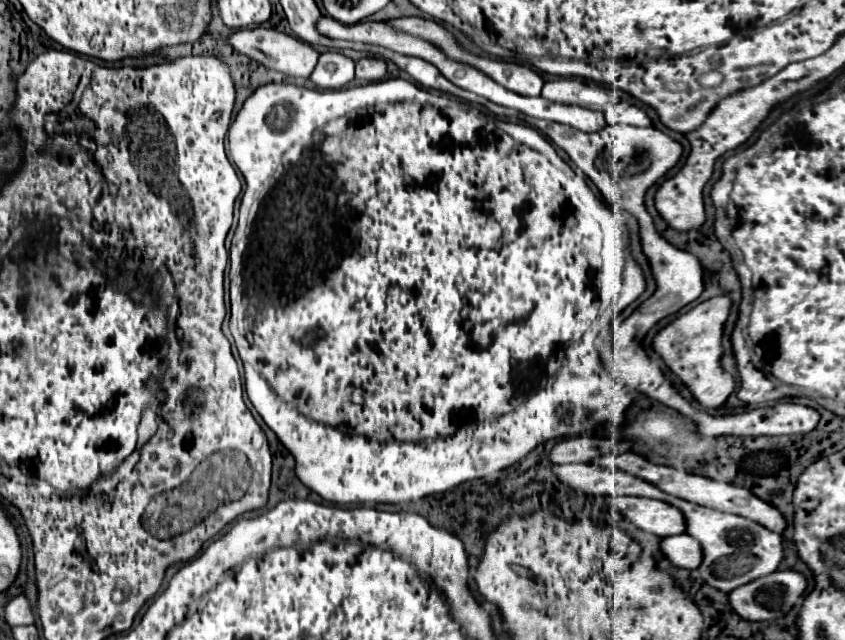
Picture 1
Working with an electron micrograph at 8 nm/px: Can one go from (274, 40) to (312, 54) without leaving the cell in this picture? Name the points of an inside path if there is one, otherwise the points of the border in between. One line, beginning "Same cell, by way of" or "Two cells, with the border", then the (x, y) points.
Same cell, by way of (293, 45)

